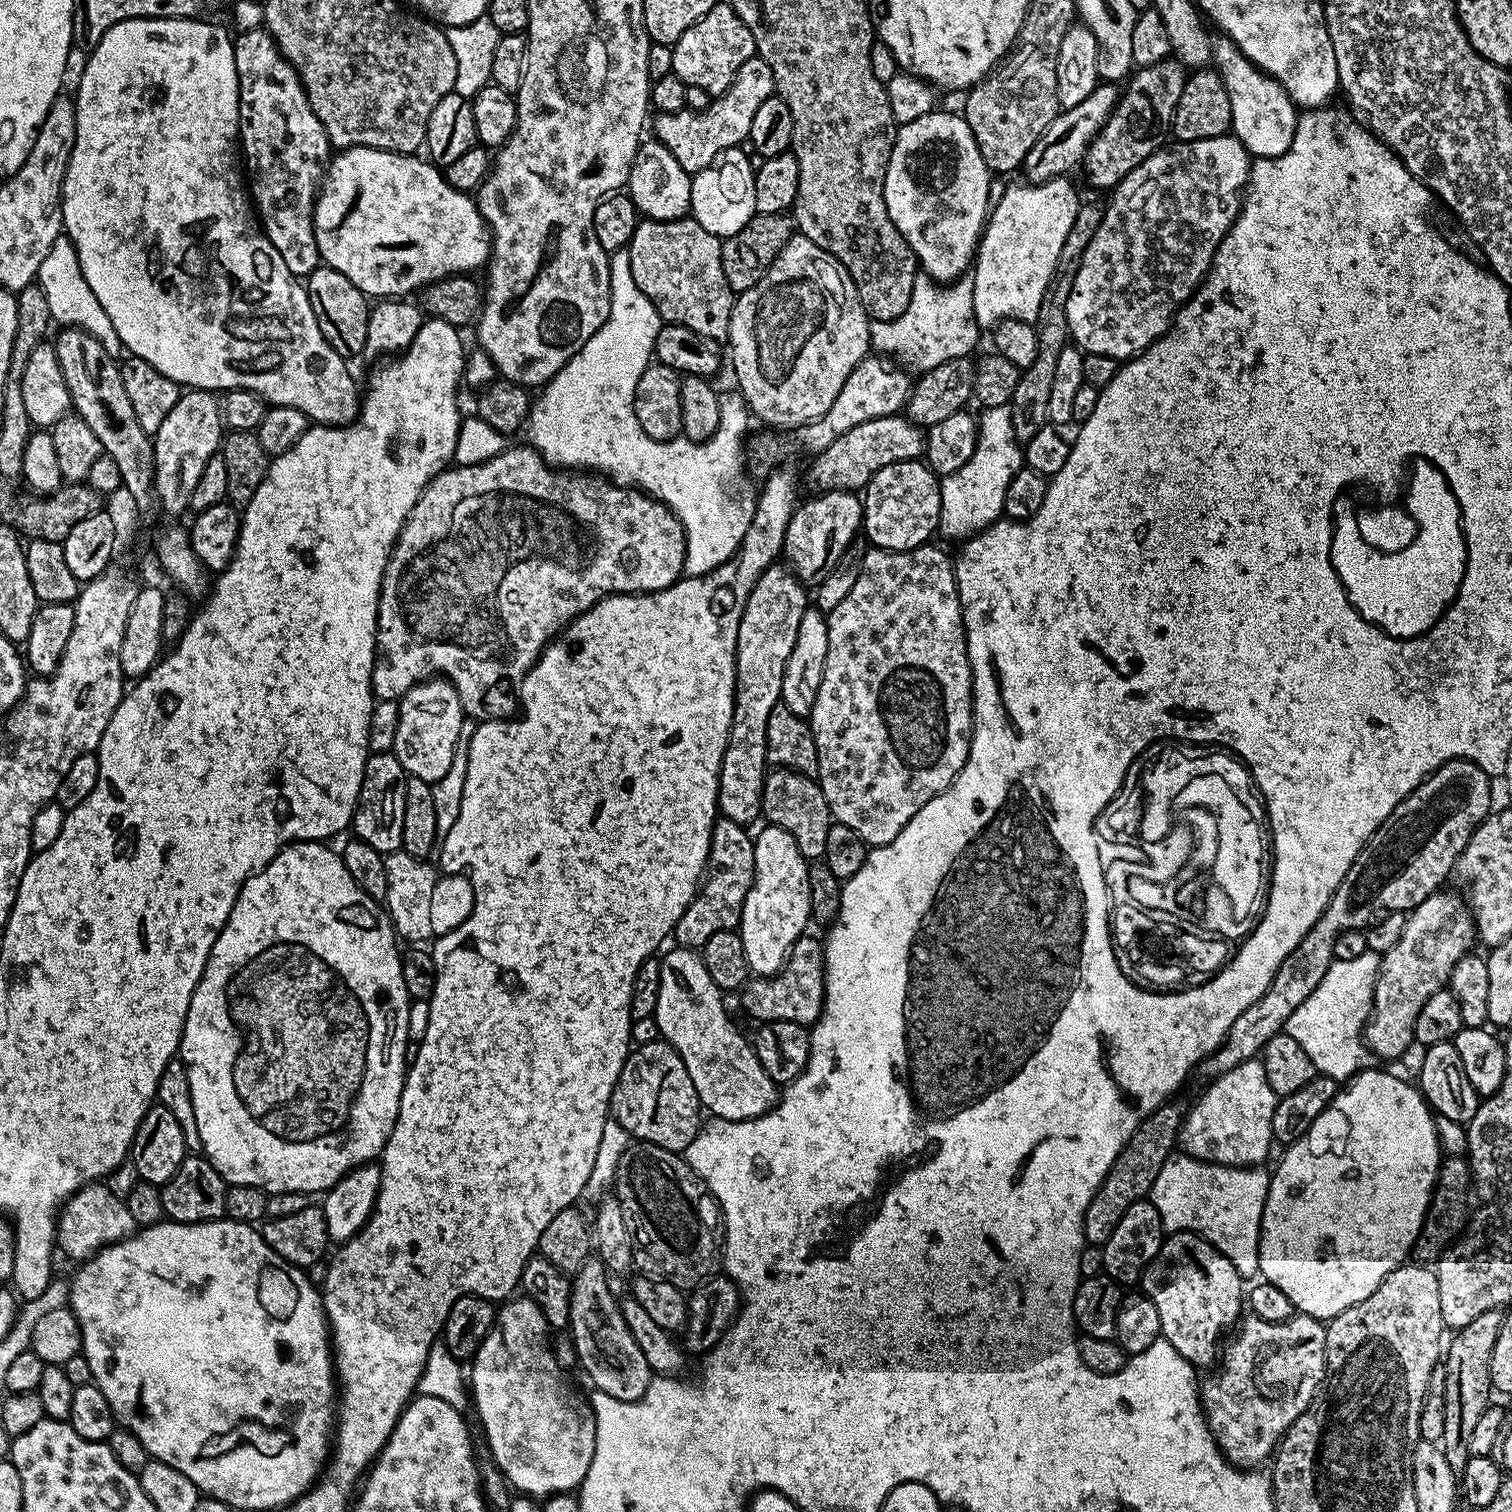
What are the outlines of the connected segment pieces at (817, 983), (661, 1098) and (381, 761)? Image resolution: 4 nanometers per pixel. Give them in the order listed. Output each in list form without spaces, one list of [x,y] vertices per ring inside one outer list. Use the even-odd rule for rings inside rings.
[[[811,934],[798,937],[783,969],[775,974],[760,974],[749,979],[739,996],[741,1006],[756,1022],[785,1020],[805,1026],[815,1024],[820,1019],[824,999],[824,946],[821,937]]]
[[[661,1038],[633,1047],[624,1059],[618,1082],[612,1091],[610,1116],[637,1141],[657,1144],[680,1154],[694,1142],[702,1127],[702,1105],[694,1082],[686,1070],[686,1062]]]
[[[373,751],[362,769],[364,781],[360,784],[360,797],[352,812],[351,827],[356,828],[355,835],[365,840],[374,850],[385,854],[401,851],[402,810],[406,810],[406,782],[408,776],[402,762],[398,762],[396,753]]]

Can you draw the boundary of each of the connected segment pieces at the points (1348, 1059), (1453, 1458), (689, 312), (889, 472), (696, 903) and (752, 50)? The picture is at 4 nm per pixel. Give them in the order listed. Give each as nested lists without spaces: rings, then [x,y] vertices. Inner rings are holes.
[[[1367,951],[1350,961],[1333,959],[1314,994],[1310,994],[1310,998],[1306,998],[1284,1023],[1284,1031],[1306,1050],[1319,1075],[1347,1082],[1356,1073],[1373,1067],[1372,1051],[1364,1042],[1364,1023],[1372,1013],[1380,957],[1379,952]]]
[[[1460,1330],[1452,1341],[1447,1341],[1442,1363],[1446,1370],[1446,1434],[1442,1447],[1446,1461],[1455,1470],[1463,1470],[1468,1461],[1468,1443],[1478,1418],[1490,1406],[1488,1395],[1493,1395],[1490,1378],[1490,1354],[1494,1354],[1495,1331]],[[1448,1356],[1448,1357],[1447,1357]]]
[[[644,218],[637,224],[626,249],[630,254],[630,270],[634,270],[634,282],[638,282],[638,290],[642,290],[646,298],[650,298],[650,302],[658,310],[661,321],[686,326],[713,342],[727,341],[734,303],[732,287],[726,282],[726,274],[722,274],[721,243],[720,238],[704,230],[693,218]]]
[[[919,459],[882,466],[863,489],[862,503],[863,535],[869,545],[885,552],[911,552],[927,545],[932,532],[934,536],[940,527],[940,480],[927,463]]]
[[[717,819],[712,826],[712,841],[708,851],[708,866],[696,896],[678,918],[674,940],[681,948],[703,949],[710,934],[739,929],[742,906],[754,878],[754,840],[745,825]]]
[[[717,2],[701,20],[690,26],[690,30],[676,39],[672,45],[672,53],[672,71],[676,77],[687,87],[706,90],[709,97],[716,98],[732,88],[738,66],[756,55],[756,43],[731,3]]]

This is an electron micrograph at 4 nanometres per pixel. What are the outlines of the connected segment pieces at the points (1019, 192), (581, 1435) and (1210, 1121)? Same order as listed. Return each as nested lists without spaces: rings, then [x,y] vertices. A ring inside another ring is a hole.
[[[1067,175],[1041,184],[1009,183],[1002,202],[991,209],[979,245],[974,253],[974,314],[981,329],[992,330],[1002,320],[1021,320],[1035,325],[1045,307],[1042,294],[1062,254],[1062,242],[1074,226],[1082,197]]]
[[[527,1298],[516,1299],[509,1299],[496,1308],[496,1318],[492,1323],[492,1329],[486,1334],[482,1346],[478,1349],[470,1364],[470,1367],[472,1367],[472,1376],[470,1372],[470,1392],[472,1388],[472,1396],[476,1399],[476,1412],[480,1415],[480,1424],[484,1427],[484,1436],[488,1439],[488,1448],[492,1451],[492,1456],[496,1459],[497,1466],[504,1471],[505,1478],[520,1491],[517,1493],[528,1498],[547,1498],[556,1493],[571,1493],[573,1490],[579,1489],[581,1482],[586,1478],[586,1470],[590,1470],[590,1462],[594,1458],[594,1446],[596,1445],[596,1421],[589,1401],[587,1399],[579,1400],[576,1397],[575,1390],[568,1385],[568,1380],[564,1377],[564,1372],[560,1369],[560,1364],[556,1361],[556,1356],[552,1353],[551,1346],[548,1345],[550,1329],[542,1310],[533,1300]]]
[[[1263,1059],[1244,1060],[1224,1072],[1204,1093],[1200,1101],[1187,1109],[1183,1124],[1180,1125],[1178,1148],[1183,1155],[1199,1160],[1209,1160],[1215,1164],[1234,1165],[1236,1167],[1255,1167],[1265,1163],[1269,1144],[1272,1139],[1274,1110],[1279,1096],[1266,1082],[1266,1070]]]

